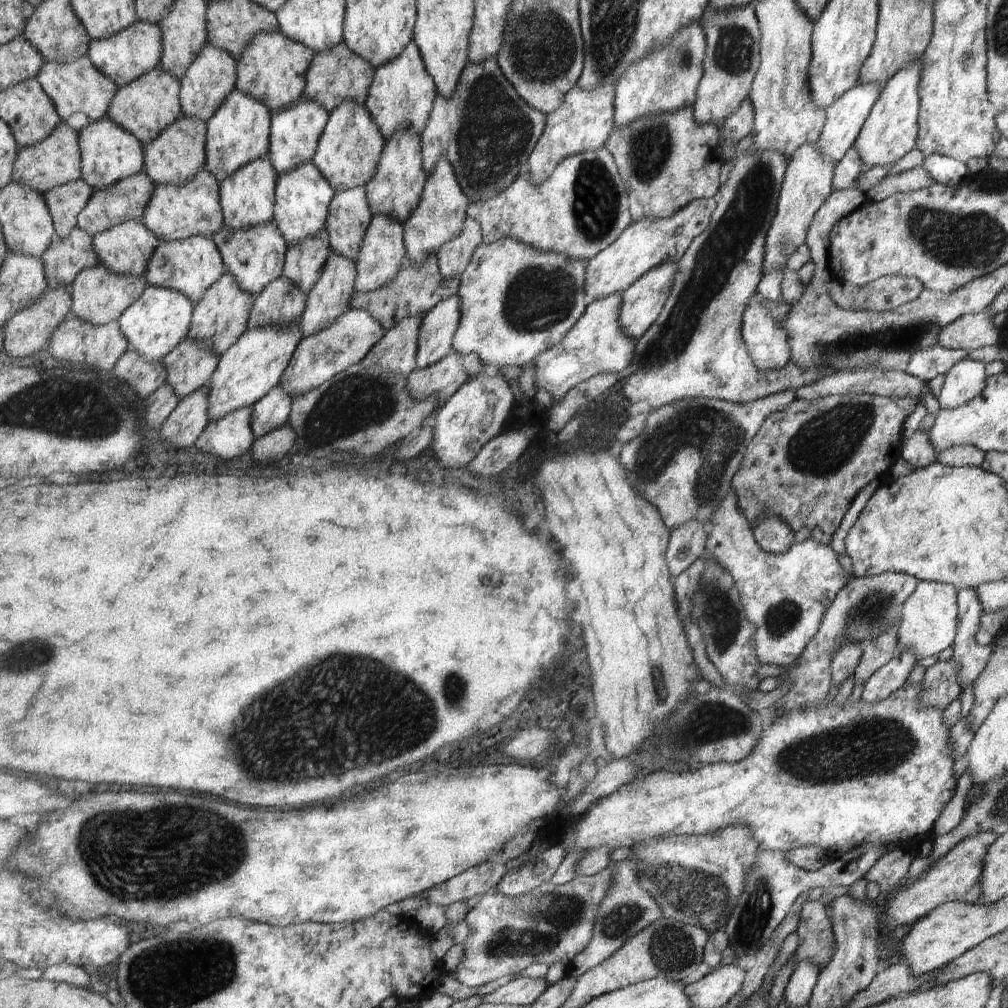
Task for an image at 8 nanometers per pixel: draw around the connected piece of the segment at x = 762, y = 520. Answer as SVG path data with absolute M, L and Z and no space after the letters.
M761 514L753 528L754 541L757 546L767 554L783 554L787 552L793 542L791 528L781 522L779 518L771 518L767 514Z

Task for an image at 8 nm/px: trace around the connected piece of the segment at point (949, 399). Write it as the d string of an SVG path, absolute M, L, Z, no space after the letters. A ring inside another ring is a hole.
M966 357L959 360L944 374L941 395L937 397L939 408L951 410L975 398L981 394L985 380L981 362Z

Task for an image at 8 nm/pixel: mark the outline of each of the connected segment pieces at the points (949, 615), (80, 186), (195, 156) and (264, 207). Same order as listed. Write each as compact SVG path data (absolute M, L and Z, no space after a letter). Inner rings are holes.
M917 581L915 590L902 603L896 626L898 650L911 650L915 660L938 654L951 645L957 628L956 590L947 583Z
M81 179L57 186L44 194L59 242L65 240L73 232L73 228L78 227L79 214L91 202L94 191L85 179Z
M179 118L171 124L157 140L147 144L144 148L147 176L156 186L187 186L191 180L206 166L206 140L208 126L206 122L195 118Z
M270 155L243 166L239 172L229 176L223 184L220 184L225 224L233 230L247 230L251 226L263 226L267 222L275 222L277 185L278 174L271 164Z

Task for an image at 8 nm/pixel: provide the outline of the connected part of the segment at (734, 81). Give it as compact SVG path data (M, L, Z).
M708 3L699 23L706 35L706 52L692 110L697 124L713 124L719 128L725 118L729 118L749 97L750 86L760 61L760 30L752 4L745 8L715 10Z

